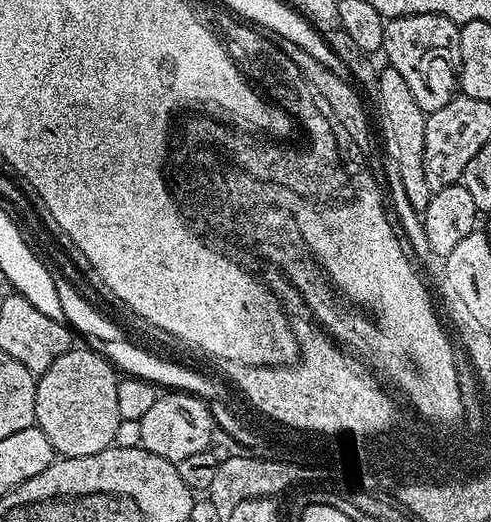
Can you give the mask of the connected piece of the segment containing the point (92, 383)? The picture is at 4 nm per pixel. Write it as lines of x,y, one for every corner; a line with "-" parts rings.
74,347
68,349
47,371
37,377
37,394
35,395
35,422
36,428
51,439
54,454
61,457
82,457
95,455
99,451
109,448
115,439
115,431
122,421
119,415
119,406
115,396
119,373
113,365
109,364
100,354
88,347

